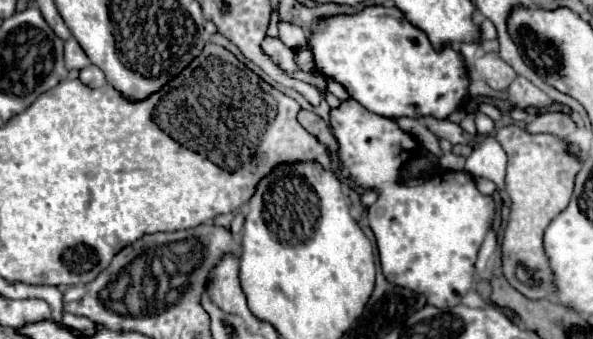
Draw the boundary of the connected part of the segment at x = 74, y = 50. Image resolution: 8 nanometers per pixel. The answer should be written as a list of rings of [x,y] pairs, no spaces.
[[[68,39],[64,45],[64,61],[68,69],[84,69],[86,65],[90,65],[88,55],[84,53],[84,49],[80,47],[80,43],[76,39]]]

